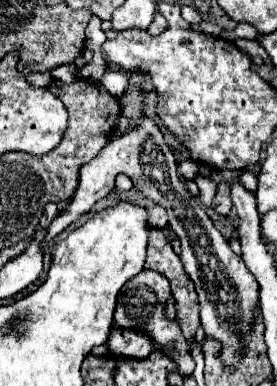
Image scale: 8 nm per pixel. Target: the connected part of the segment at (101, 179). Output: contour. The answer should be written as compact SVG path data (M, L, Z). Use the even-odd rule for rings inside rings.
M146 118L136 130L114 138L108 142L100 154L84 164L80 168L80 180L78 188L68 204L68 208L54 218L54 222L48 228L46 242L50 242L56 234L60 234L66 226L76 222L82 214L86 214L100 198L108 196L114 188L116 174L124 172L132 178L134 188L150 198L152 202L160 204L168 212L168 224L174 228L182 242L182 264L188 276L192 278L198 294L200 304L200 322L204 326L206 336L212 336L222 342L222 362L224 366L234 366L242 360L242 332L250 330L250 322L254 318L254 308L258 306L258 282L248 272L246 264L240 256L232 252L226 238L220 234L220 230L212 224L212 220L206 216L200 202L186 190L182 180L178 178L176 160L172 150L166 146L164 136L156 122L152 118Z

